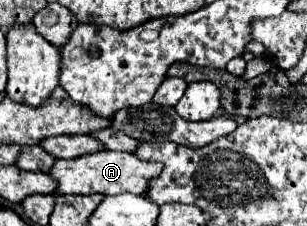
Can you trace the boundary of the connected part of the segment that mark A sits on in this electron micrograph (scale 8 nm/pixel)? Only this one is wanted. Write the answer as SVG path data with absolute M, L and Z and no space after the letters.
M100 151L92 155L82 155L80 159L58 159L50 171L50 175L58 181L56 195L72 193L72 195L92 195L92 193L102 193L102 195L118 195L118 193L134 193L144 197L150 179L158 177L162 173L162 163L152 163L152 161L142 161L132 153L122 153L122 151Z

